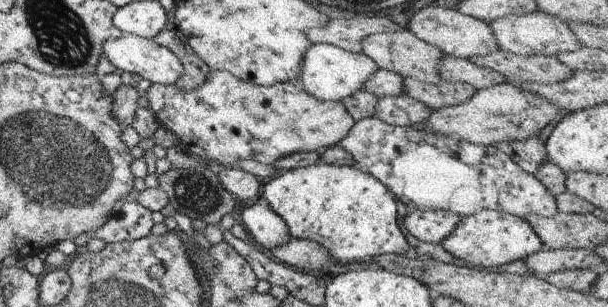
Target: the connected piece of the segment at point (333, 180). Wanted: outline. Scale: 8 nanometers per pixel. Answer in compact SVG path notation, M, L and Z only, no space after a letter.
M323 161L276 173L262 194L262 201L283 218L293 238L318 242L343 265L367 263L380 254L402 256L411 249L397 224L396 199L378 178L359 167Z

